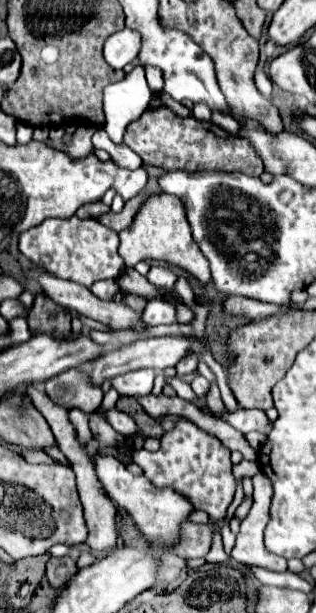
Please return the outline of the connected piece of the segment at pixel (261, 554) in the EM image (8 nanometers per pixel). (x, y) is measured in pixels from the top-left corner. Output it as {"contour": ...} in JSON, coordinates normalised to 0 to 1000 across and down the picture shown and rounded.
{"contour":[[[813,772],[801,778],[801,794],[807,794],[801,827],[782,837],[782,843],[763,850],[763,866],[750,869],[750,883],[731,899],[731,909],[750,918],[820,922],[839,928],[908,928],[908,915],[877,905],[858,905],[832,889],[832,866],[851,850],[864,794],[832,772]]]}

